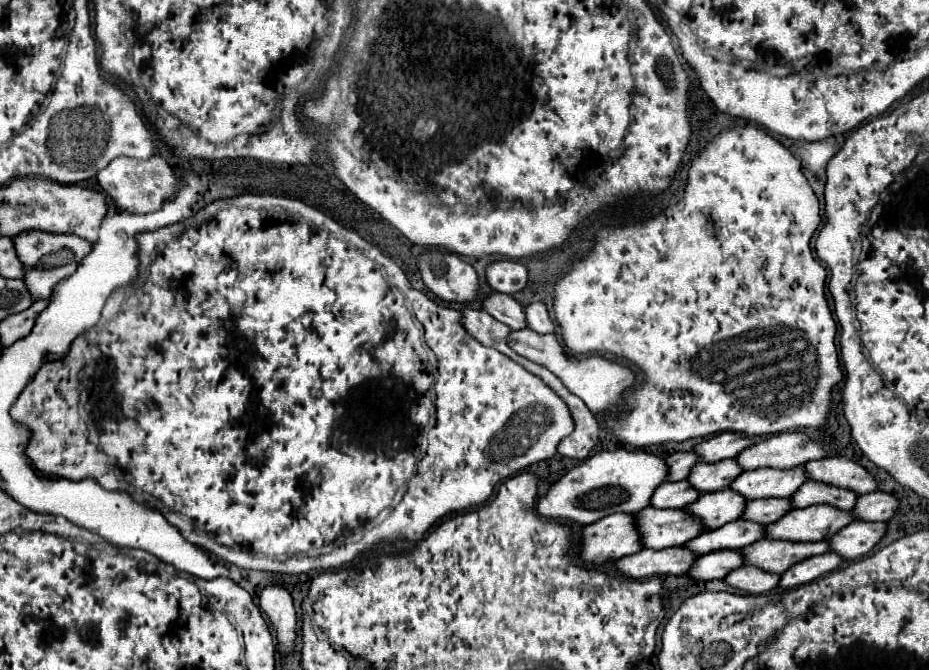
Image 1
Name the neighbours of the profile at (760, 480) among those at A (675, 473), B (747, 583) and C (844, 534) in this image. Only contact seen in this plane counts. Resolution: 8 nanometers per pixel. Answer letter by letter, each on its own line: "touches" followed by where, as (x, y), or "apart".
A: apart
B: apart
C: apart

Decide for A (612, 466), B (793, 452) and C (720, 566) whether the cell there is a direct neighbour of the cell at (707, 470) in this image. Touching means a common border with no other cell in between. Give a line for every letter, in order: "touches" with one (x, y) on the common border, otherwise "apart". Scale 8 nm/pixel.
A: apart
B: touches (737, 464)
C: apart

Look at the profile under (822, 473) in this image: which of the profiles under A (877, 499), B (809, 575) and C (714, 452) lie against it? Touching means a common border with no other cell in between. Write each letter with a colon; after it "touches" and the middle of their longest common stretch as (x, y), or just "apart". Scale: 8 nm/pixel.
A: touches (867, 493)
B: apart
C: apart

